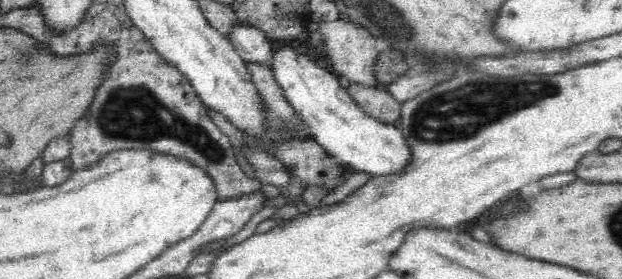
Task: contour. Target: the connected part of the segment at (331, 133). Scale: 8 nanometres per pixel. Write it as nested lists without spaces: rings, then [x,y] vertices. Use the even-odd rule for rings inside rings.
[[[292,46],[281,47],[273,53],[273,56],[273,64],[270,68],[273,70],[274,77],[280,81],[281,87],[285,90],[285,96],[289,98],[289,102],[295,107],[297,113],[300,113],[301,118],[309,125],[312,138],[332,157],[334,164],[344,166],[353,173],[368,173],[373,178],[398,175],[400,172],[405,172],[405,169],[413,163],[412,149],[402,135],[401,128],[381,122],[364,113],[350,97],[347,88],[342,87],[335,73],[320,68],[306,54],[298,53]]]

